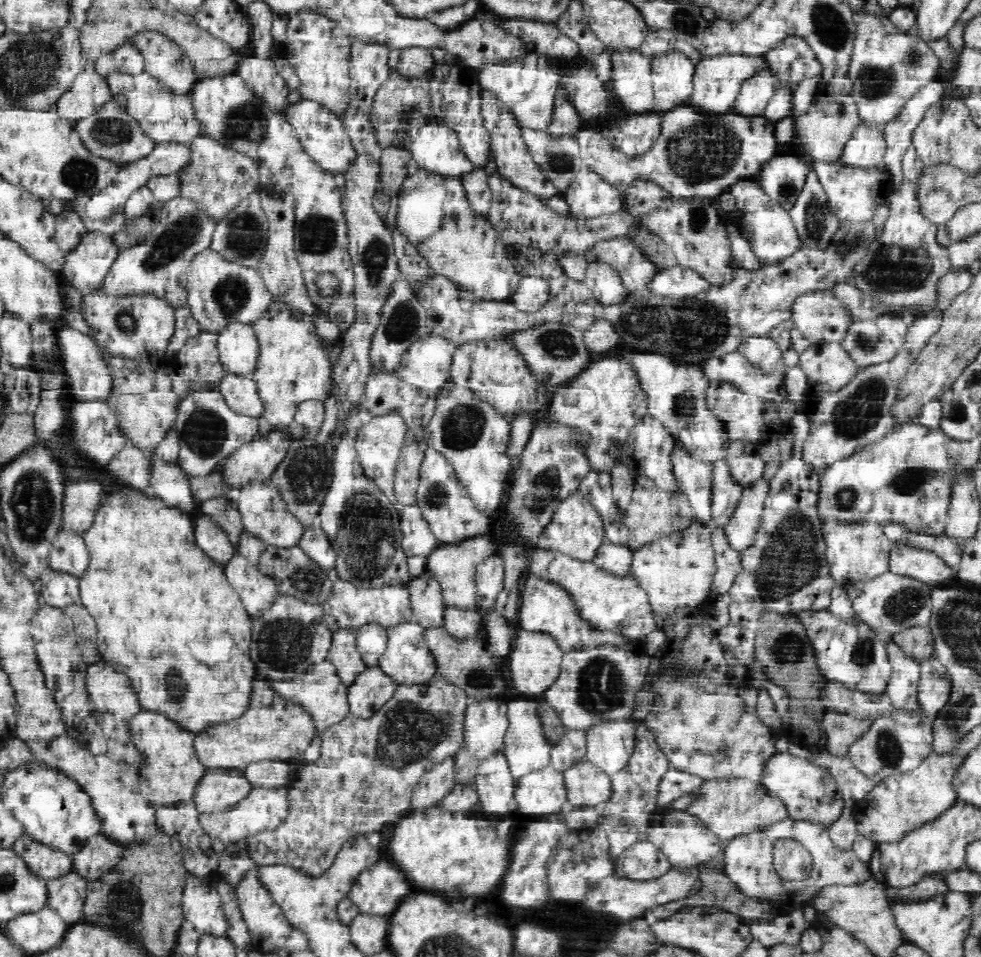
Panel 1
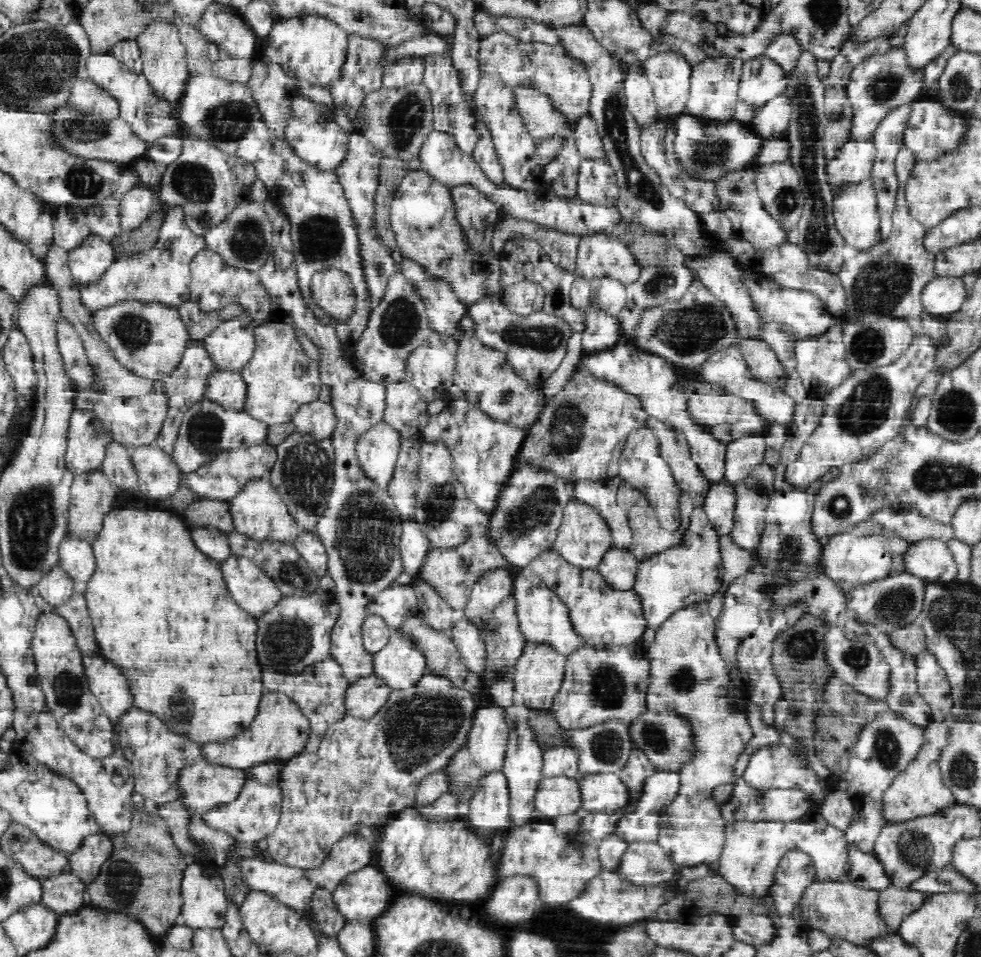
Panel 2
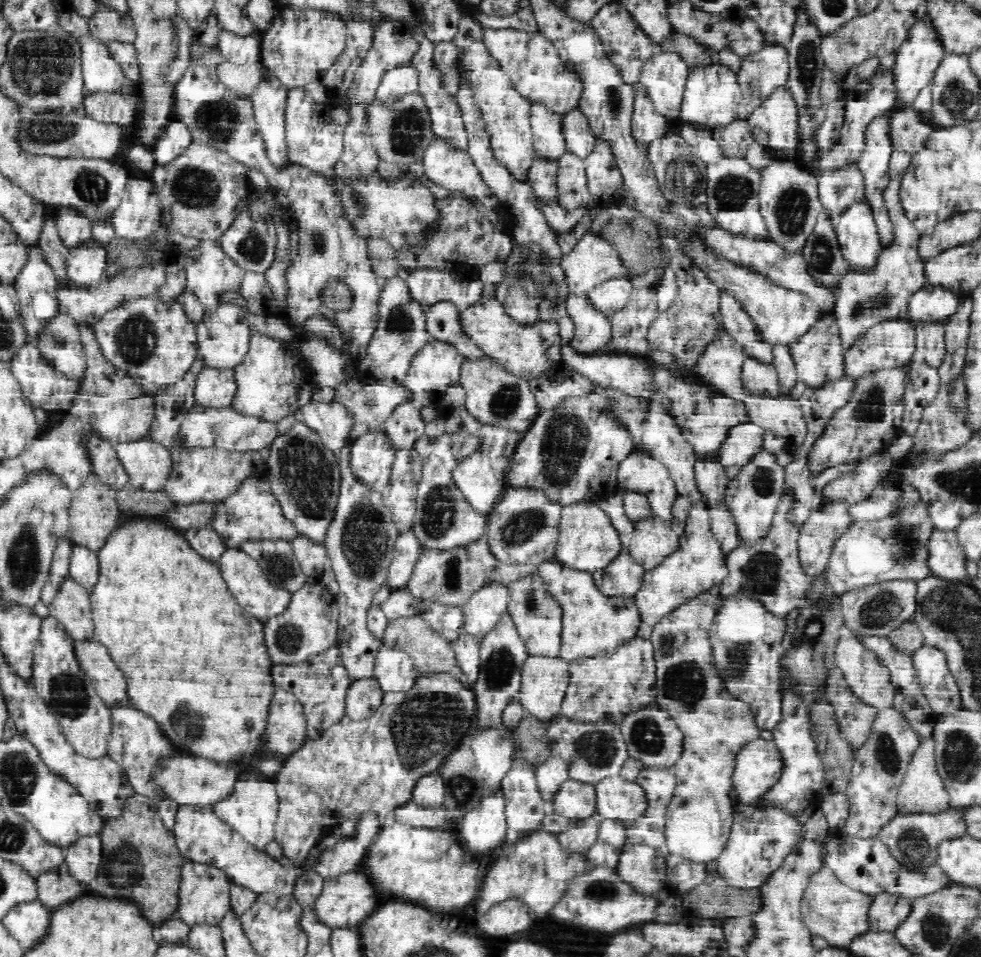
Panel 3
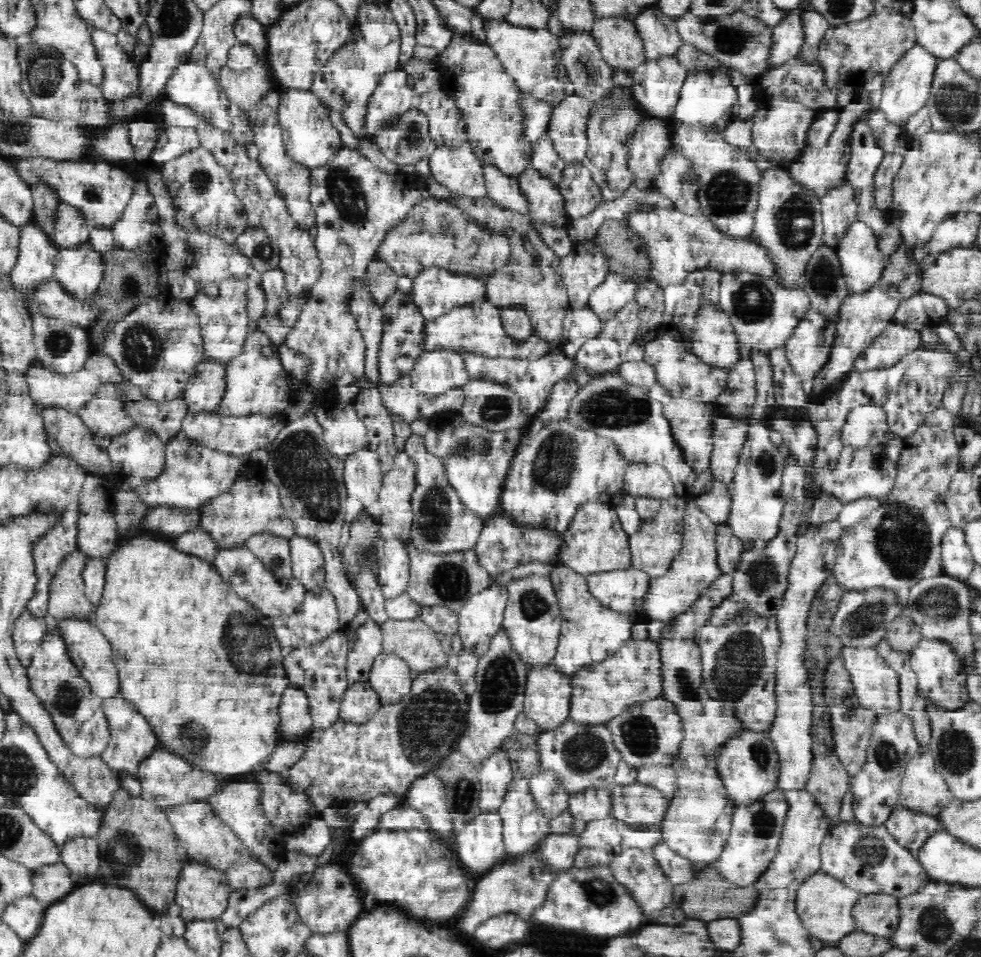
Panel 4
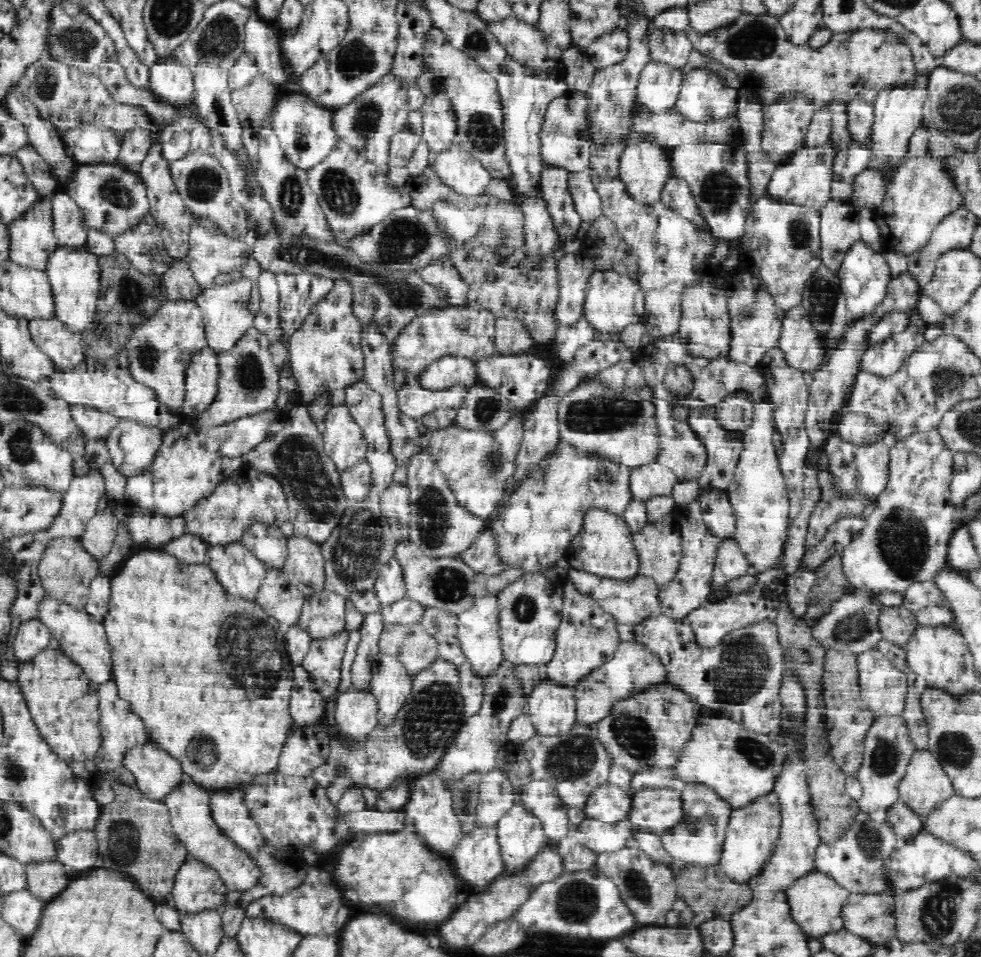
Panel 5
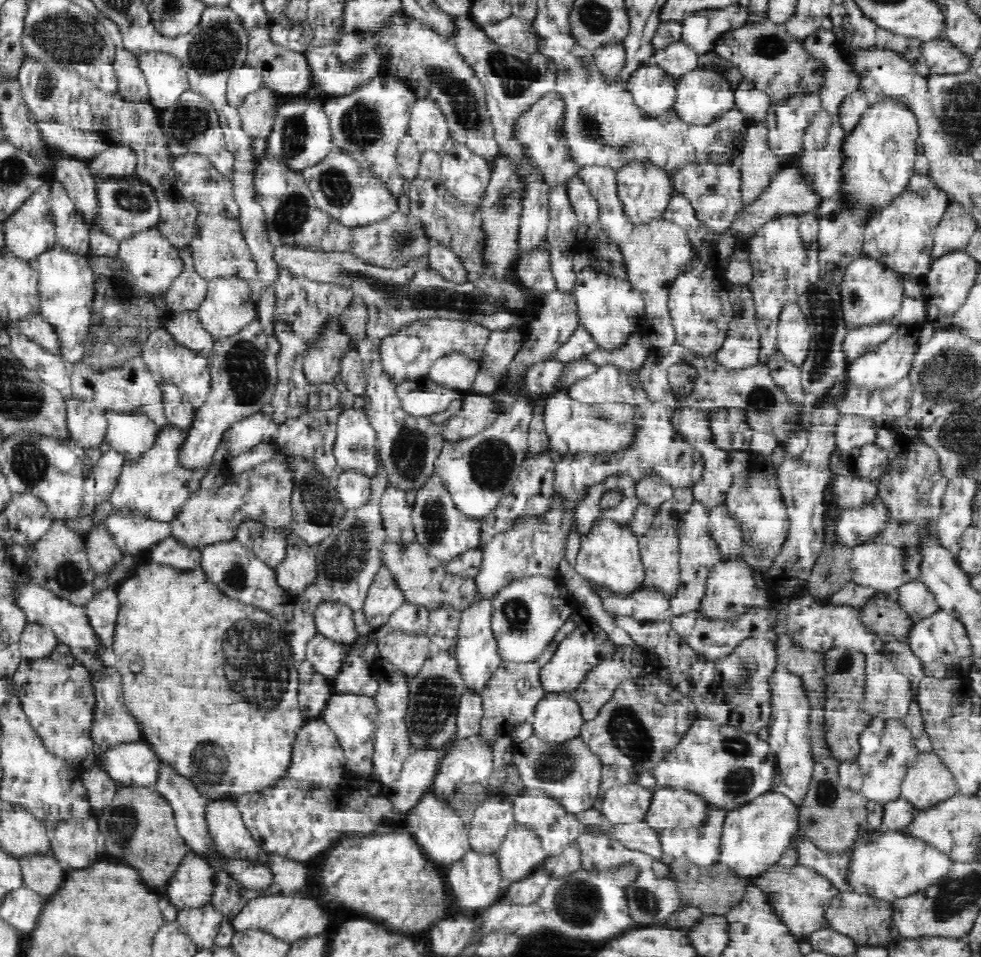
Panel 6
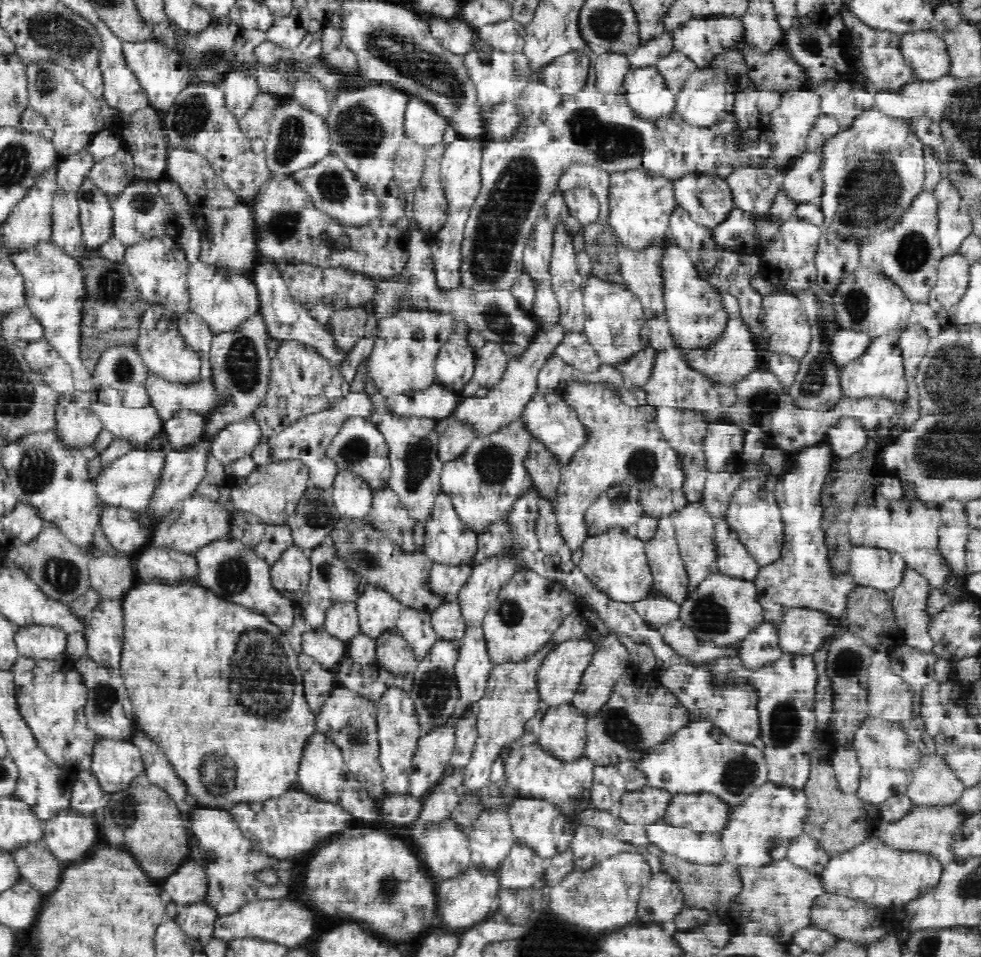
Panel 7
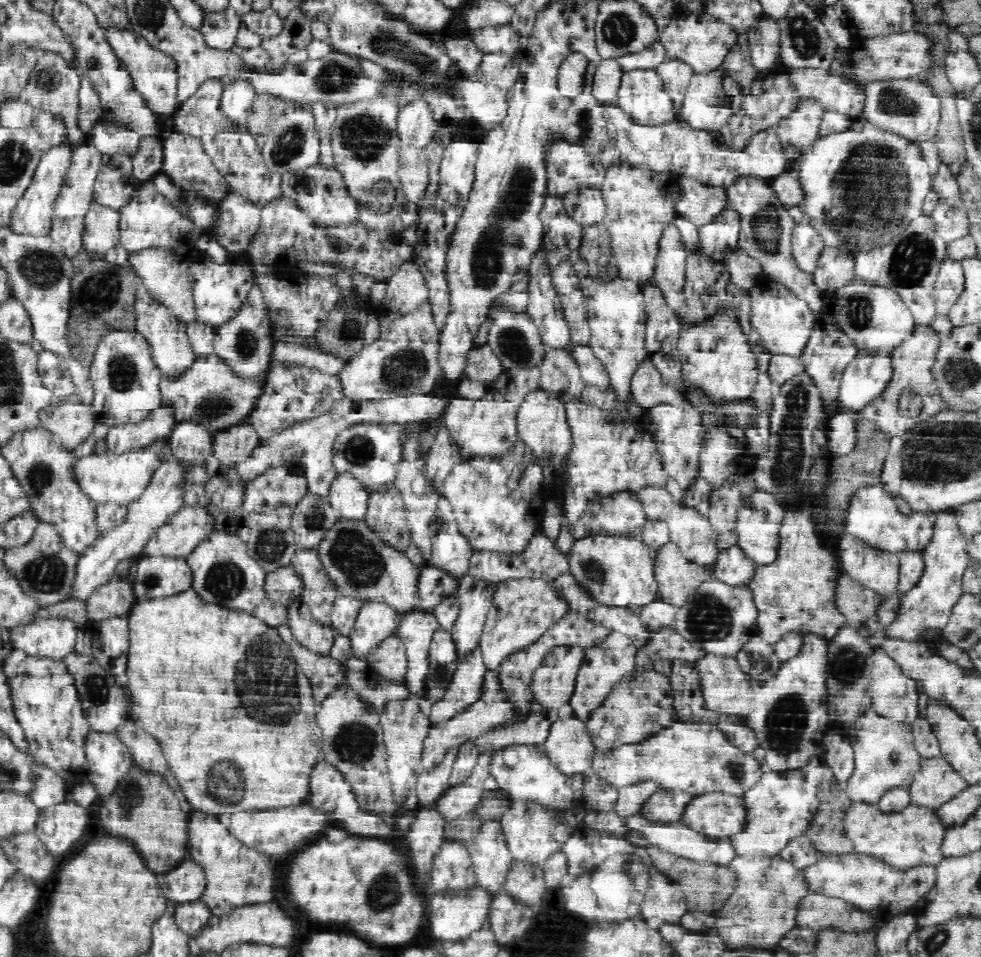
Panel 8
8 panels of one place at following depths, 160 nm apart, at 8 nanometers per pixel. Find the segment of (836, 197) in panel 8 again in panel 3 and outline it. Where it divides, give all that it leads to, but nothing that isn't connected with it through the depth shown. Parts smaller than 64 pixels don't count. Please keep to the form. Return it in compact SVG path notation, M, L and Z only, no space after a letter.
M920 20L913 25L913 28L908 32L908 38L897 50L896 60L894 60L891 72L893 88L895 88L896 110L910 108L916 102L922 88L926 88L928 84L930 85L933 82L936 69L945 53L945 50L941 48L940 43L935 39L935 34L933 34L926 20Z

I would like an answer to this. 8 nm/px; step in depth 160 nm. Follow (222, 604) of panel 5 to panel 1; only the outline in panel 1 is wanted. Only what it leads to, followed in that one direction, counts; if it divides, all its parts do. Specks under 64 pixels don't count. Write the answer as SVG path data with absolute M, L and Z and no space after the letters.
M127 486L117 492L110 491L103 506L98 508L96 516L94 516L92 528L82 534L82 538L90 551L90 564L88 570L79 577L78 582L79 598L97 624L97 648L101 654L101 659L117 669L123 670L130 678L142 710L160 713L186 732L192 732L196 735L208 730L208 728L220 726L222 722L238 720L244 716L244 712L248 710L251 702L252 682L256 680L256 666L250 660L250 650L248 650L254 618L247 613L236 591L229 585L225 572L222 572L223 565L206 556L206 553L197 545L194 529L195 525L192 524L192 520L186 512L166 507L161 499L150 495L147 491L136 491Z

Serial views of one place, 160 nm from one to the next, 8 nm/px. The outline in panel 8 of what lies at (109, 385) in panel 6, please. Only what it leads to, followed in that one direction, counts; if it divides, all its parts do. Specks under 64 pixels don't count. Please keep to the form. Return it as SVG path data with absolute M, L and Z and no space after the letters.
M212 354L207 358L196 360L184 374L180 374L178 377L164 376L161 383L161 393L163 394L161 404L166 402L168 405L174 405L176 419L179 423L200 425L206 432L213 435L246 423L252 410L256 408L259 397L264 395L266 374L267 372L263 376L258 375L258 378L254 378L254 380L253 378L241 378L233 366L229 366L222 357Z

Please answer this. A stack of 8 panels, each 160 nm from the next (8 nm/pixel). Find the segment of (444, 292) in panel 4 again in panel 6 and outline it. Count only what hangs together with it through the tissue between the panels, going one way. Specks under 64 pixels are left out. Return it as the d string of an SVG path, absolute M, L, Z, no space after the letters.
M434 242L430 248L428 265L437 270L446 280L462 284L468 282L466 267L462 263L462 257L452 251L452 247L444 243Z

